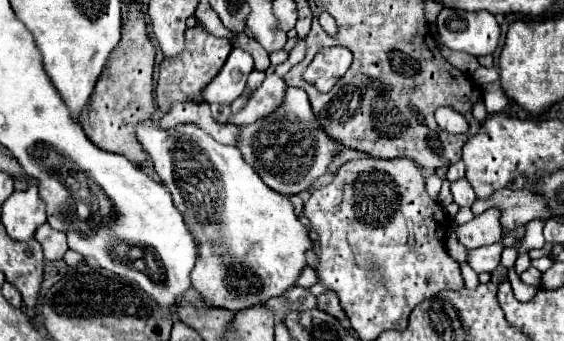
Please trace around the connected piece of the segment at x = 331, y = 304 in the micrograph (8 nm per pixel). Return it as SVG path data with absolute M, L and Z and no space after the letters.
M326 291L324 295L318 297L318 307L320 307L322 311L328 311L330 315L340 315L340 321L346 319L346 315L344 315L340 303L338 303L338 297L336 297L332 291Z

